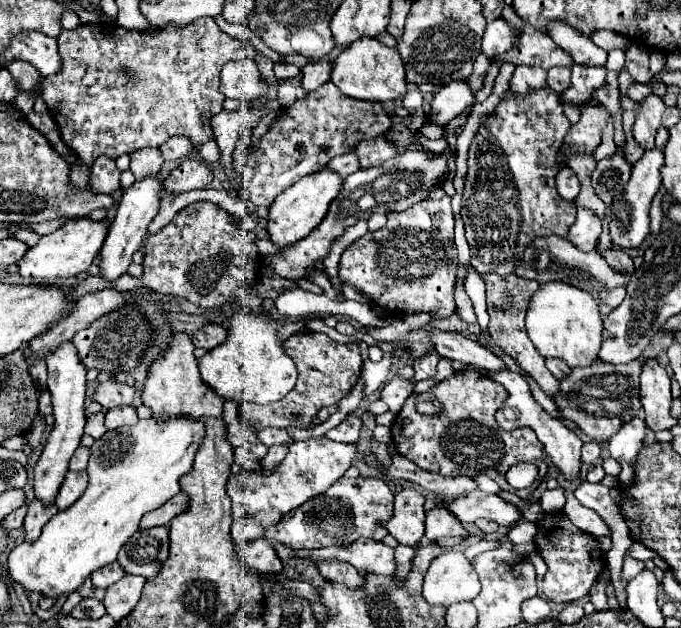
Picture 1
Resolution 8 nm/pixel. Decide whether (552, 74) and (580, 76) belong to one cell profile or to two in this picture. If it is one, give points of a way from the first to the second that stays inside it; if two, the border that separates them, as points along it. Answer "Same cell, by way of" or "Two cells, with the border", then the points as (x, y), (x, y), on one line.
Two cells, with the border (559, 94), (563, 93), (563, 91), (569, 86), (569, 80), (571, 78), (570, 68)

